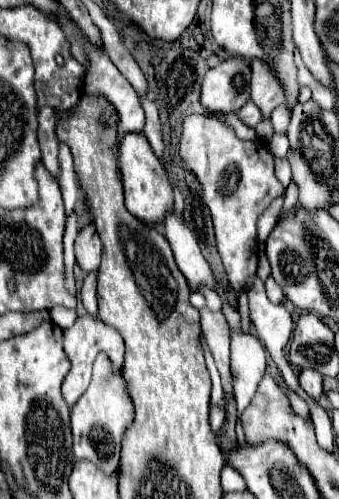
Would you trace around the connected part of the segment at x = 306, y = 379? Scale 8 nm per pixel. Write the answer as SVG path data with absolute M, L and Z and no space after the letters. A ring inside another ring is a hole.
M304 369L300 373L300 387L316 401L322 397L322 377L312 369Z

